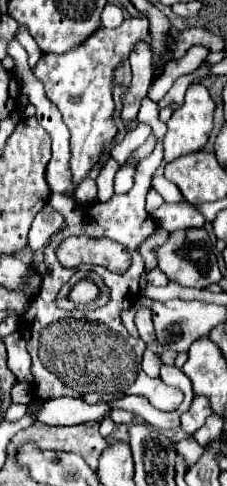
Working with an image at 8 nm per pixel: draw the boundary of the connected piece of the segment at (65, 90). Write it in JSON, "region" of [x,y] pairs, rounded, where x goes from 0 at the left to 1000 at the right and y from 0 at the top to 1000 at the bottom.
{"region":[[[559,35],[524,56],[471,60],[436,56],[401,76],[357,93],[269,113],[189,109],[163,138],[145,142],[154,158],[198,175],[207,200],[251,216],[278,237],[286,257],[313,270],[313,352],[322,377],[348,381],[383,364],[410,335],[436,327],[454,294],[471,294],[507,274],[515,257],[498,253],[507,212],[489,200],[489,163],[498,142],[568,117],[577,97],[656,72],[656,47],[621,35]]]}

